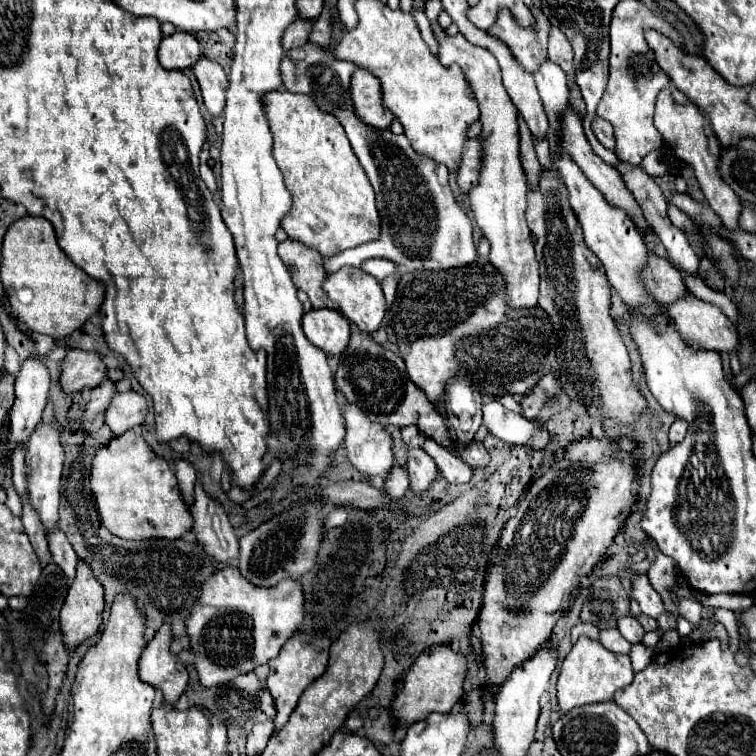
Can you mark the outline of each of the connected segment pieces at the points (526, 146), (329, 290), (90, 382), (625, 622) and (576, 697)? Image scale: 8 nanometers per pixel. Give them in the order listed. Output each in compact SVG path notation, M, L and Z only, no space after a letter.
M519 117L519 135L521 135L521 163L523 163L523 169L527 173L527 185L529 189L537 189L539 187L539 177L541 177L541 165L537 161L537 155L535 155L535 143L533 143L533 137L525 125L525 121Z
M342 267L339 271L331 273L325 283L323 283L323 291L327 293L327 297L335 303L341 305L341 311L343 315L353 321L359 331L365 331L365 333L373 333L381 327L383 323L383 317L385 317L385 311L387 311L387 305L385 305L385 297L383 297L383 291L381 291L381 285L375 277L367 275L363 271L354 271L351 267Z
M67 349L67 355L61 363L61 373L59 373L59 385L65 393L93 389L105 377L107 377L107 367L103 365L99 353Z
M623 617L617 621L617 629L619 633L629 641L629 643L641 643L645 631L643 627L639 625L639 621L635 617Z
M579 637L573 649L567 653L561 665L561 673L557 679L557 701L563 713L571 711L577 705L589 705L599 701L611 701L617 689L631 685L633 681L633 667L629 655L617 655L607 651L599 641L589 637Z

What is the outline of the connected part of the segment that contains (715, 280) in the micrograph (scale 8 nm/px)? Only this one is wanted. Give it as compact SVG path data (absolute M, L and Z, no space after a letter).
M701 259L699 263L699 273L701 273L701 279L705 281L707 287L711 287L713 291L723 291L723 279L719 279L719 273L715 271L715 267L705 259Z

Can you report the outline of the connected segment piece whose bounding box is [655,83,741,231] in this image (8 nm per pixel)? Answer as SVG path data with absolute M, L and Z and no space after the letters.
M669 83L657 97L655 127L663 135L665 145L671 147L673 153L681 161L689 163L695 169L701 191L705 193L709 207L721 217L723 225L729 231L737 229L737 221L739 221L739 213L741 213L741 201L735 197L735 193L729 185L723 185L723 181L719 181L719 169L717 169L719 167L719 143L717 143L717 137L709 125L709 119L703 115L703 111L695 103L691 103L689 97L683 91L679 91L673 83Z

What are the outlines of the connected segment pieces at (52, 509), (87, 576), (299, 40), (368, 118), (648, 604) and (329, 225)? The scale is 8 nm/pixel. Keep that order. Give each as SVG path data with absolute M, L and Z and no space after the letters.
M41 423L39 429L35 429L35 435L31 435L27 453L25 453L25 465L27 465L27 491L29 491L29 505L39 515L45 531L53 531L59 521L59 499L61 499L61 471L63 471L63 447L59 443L59 429L55 423Z
M83 563L77 565L77 577L73 579L69 593L65 597L59 625L65 647L77 647L91 639L99 625L103 613L103 585L95 581L91 569Z
M299 19L299 21L293 21L293 23L285 29L285 33L283 33L283 41L281 41L283 49L289 51L289 49L293 49L293 47L301 47L301 45L309 39L311 27L313 27L311 21L301 21L301 19Z
M357 69L351 75L351 99L355 115L365 125L375 129L389 129L395 115L383 109L379 81L375 81L375 77L371 77L371 73L365 69Z
M637 575L633 579L633 599L639 603L641 611L649 617L657 617L661 611L665 611L663 603L661 603L661 597L651 587L647 575Z
M287 91L263 95L263 109L273 135L273 159L293 197L289 213L281 219L281 227L289 237L317 249L325 257L379 237L381 221L375 207L375 193L341 123L331 113L321 111L311 97Z

